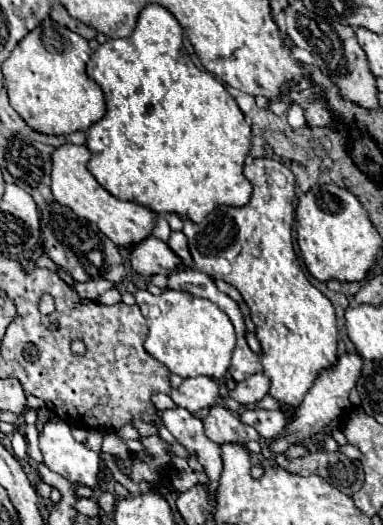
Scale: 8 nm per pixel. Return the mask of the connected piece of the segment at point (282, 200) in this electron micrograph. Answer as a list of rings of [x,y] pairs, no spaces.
[[[254,158],[244,166],[244,174],[254,186],[252,198],[246,206],[220,206],[212,210],[200,224],[184,220],[182,232],[188,236],[190,254],[194,258],[196,270],[212,276],[214,280],[224,280],[232,284],[244,296],[244,302],[250,306],[252,320],[256,324],[256,336],[262,344],[262,366],[264,374],[270,378],[270,394],[278,402],[296,408],[310,390],[310,384],[314,384],[318,372],[330,368],[330,364],[336,364],[338,360],[338,328],[334,306],[304,276],[294,252],[292,224],[296,180],[290,168],[270,158]]]

